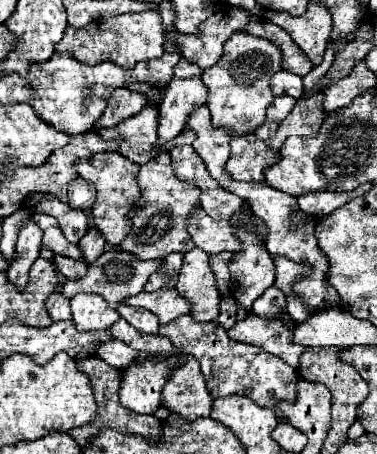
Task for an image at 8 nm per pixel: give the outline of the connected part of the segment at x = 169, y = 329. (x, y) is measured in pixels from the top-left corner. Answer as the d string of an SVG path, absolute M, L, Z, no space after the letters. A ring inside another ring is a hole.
M183 314L181 318L159 326L159 334L167 336L177 348L185 350L187 354L199 360L201 372L207 382L207 390L213 398L241 394L263 408L275 410L277 416L283 420L283 414L279 414L279 410L275 408L277 400L293 402L297 396L295 392L297 372L291 366L287 366L281 358L265 350L259 350L259 346L233 342L227 336L227 330L217 322L195 322L191 314Z

